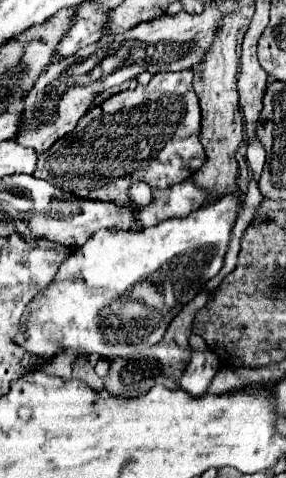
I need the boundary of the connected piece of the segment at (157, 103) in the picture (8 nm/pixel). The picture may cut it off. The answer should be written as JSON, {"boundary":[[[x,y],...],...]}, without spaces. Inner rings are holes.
{"boundary":[[[191,69],[159,73],[153,75],[147,85],[137,85],[133,91],[127,89],[115,93],[81,117],[81,121],[85,121],[81,151],[77,149],[79,137],[75,133],[59,139],[39,157],[41,161],[35,169],[35,177],[83,199],[111,199],[117,203],[131,203],[127,189],[137,179],[149,183],[151,187],[171,187],[191,177],[207,159],[199,141],[201,107],[197,99]],[[157,119],[159,127],[163,125],[161,137],[165,137],[165,141],[161,143],[155,141]]]}

